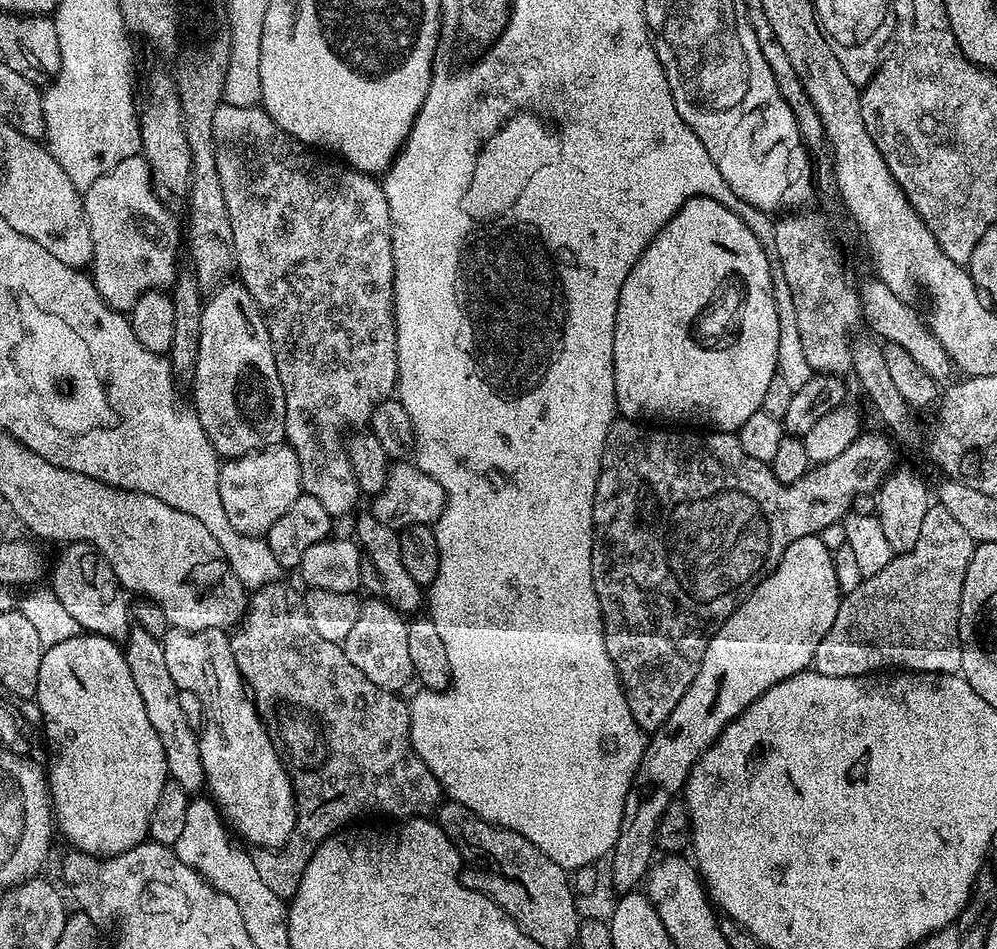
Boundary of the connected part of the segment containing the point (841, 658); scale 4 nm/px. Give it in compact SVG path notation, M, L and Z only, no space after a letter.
M939 502L933 503L926 510L922 534L914 550L893 555L891 562L878 570L878 574L866 576L858 590L847 593L841 599L834 626L826 630L826 638L822 638L811 667L818 674L826 674L830 678L867 676L885 670L959 673L962 666L962 646L958 634L962 582L966 582L973 547L974 542L964 527Z

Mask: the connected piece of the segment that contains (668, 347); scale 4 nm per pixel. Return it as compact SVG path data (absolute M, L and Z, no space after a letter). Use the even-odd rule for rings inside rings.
M695 196L677 209L670 218L670 222L666 222L662 226L662 230L656 233L656 237L652 239L650 246L646 246L646 250L638 258L638 262L632 265L630 274L624 275L624 281L622 282L622 290L618 298L618 314L614 322L614 394L616 395L616 406L619 415L623 419L637 422L660 422L656 420L665 420L668 423L665 425L668 426L695 426L700 430L738 433L743 423L752 414L763 409L766 386L770 386L772 379L777 376L778 330L782 327L782 320L780 320L779 310L776 309L776 296L772 293L774 291L774 285L771 281L773 271L774 264L770 259L769 249L761 248L758 238L754 238L750 226L746 226L742 222L742 218L738 218L722 202L718 202L714 198ZM734 270L739 270L742 282L748 284L749 316L746 317L746 334L742 338L740 348L734 350L732 354L700 354L697 348L692 345L692 340L686 338L686 332L683 330L688 321L688 314L693 313L695 308L700 308L700 303L708 297L708 292L712 292L716 288L717 278L729 275Z

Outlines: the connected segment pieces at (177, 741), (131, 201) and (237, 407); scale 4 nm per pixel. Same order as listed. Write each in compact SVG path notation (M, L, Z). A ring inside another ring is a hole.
M132 626L129 627L128 638L123 641L122 647L126 666L130 666L130 674L134 674L134 686L138 686L138 694L142 694L142 706L146 706L150 726L154 726L162 742L169 777L177 780L190 794L199 793L199 788L203 789L206 784L200 757L200 737L197 729L192 729L188 712L180 701L182 689L176 685L174 678L170 678L163 643L157 637L146 634L146 630Z
M137 154L118 162L114 170L102 174L94 186L83 193L84 213L90 226L90 238L94 242L94 254L90 275L98 294L116 312L131 313L133 306L143 292L167 289L176 283L176 251L182 248L182 224L176 221L169 205L161 200L152 187L152 171L143 155Z
M232 283L221 284L209 295L212 297L207 297L198 338L198 358L190 381L193 400L191 403L194 405L195 414L200 420L202 430L210 438L217 456L221 458L245 456L272 444L281 443L284 440L286 422L284 391L278 378L278 366L274 362L274 350L264 315L243 283Z

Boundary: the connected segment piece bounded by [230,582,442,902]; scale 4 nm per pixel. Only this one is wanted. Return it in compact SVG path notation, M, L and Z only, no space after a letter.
M284 583L267 584L255 589L251 593L248 606L244 609L244 619L240 621L238 627L231 633L230 639L234 662L242 674L245 685L247 685L251 695L254 697L257 709L263 714L264 722L274 733L275 743L281 746L287 766L320 768L320 772L304 772L304 776L324 776L324 788L304 788L304 804L296 804L296 808L316 808L316 816L312 816L312 812L296 812L296 821L300 824L300 828L294 828L283 848L279 850L258 848L251 853L254 867L258 870L258 875L262 878L262 882L270 886L277 898L288 902L296 895L298 886L302 882L302 874L306 870L314 850L318 850L318 846L327 836L331 836L332 833L341 831L349 827L353 822L359 821L356 820L359 816L396 816L392 818L431 817L442 803L442 789L438 778L434 778L432 768L427 765L425 760L418 758L415 747L411 742L413 726L412 715L408 713L409 701L407 699L399 700L401 697L397 693L386 692L384 689L374 686L374 682L370 682L370 678L366 678L366 674L362 674L362 670L358 670L358 666L354 666L354 662L350 662L350 658L346 658L341 645L334 642L326 642L326 638L322 638L322 634L318 634L318 630L314 630L314 622L310 622L310 618L306 614L306 606L304 605L301 589L291 588L290 585Z

